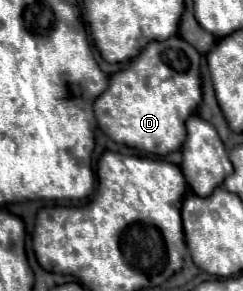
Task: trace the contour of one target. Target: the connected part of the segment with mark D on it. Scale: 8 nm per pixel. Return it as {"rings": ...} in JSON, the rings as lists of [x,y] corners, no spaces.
{"rings":[[[172,37],[162,43],[148,43],[142,55],[130,65],[110,77],[108,89],[94,101],[98,127],[116,143],[166,155],[182,147],[186,139],[184,121],[191,116],[202,101],[198,53],[188,49],[188,43]]]}

